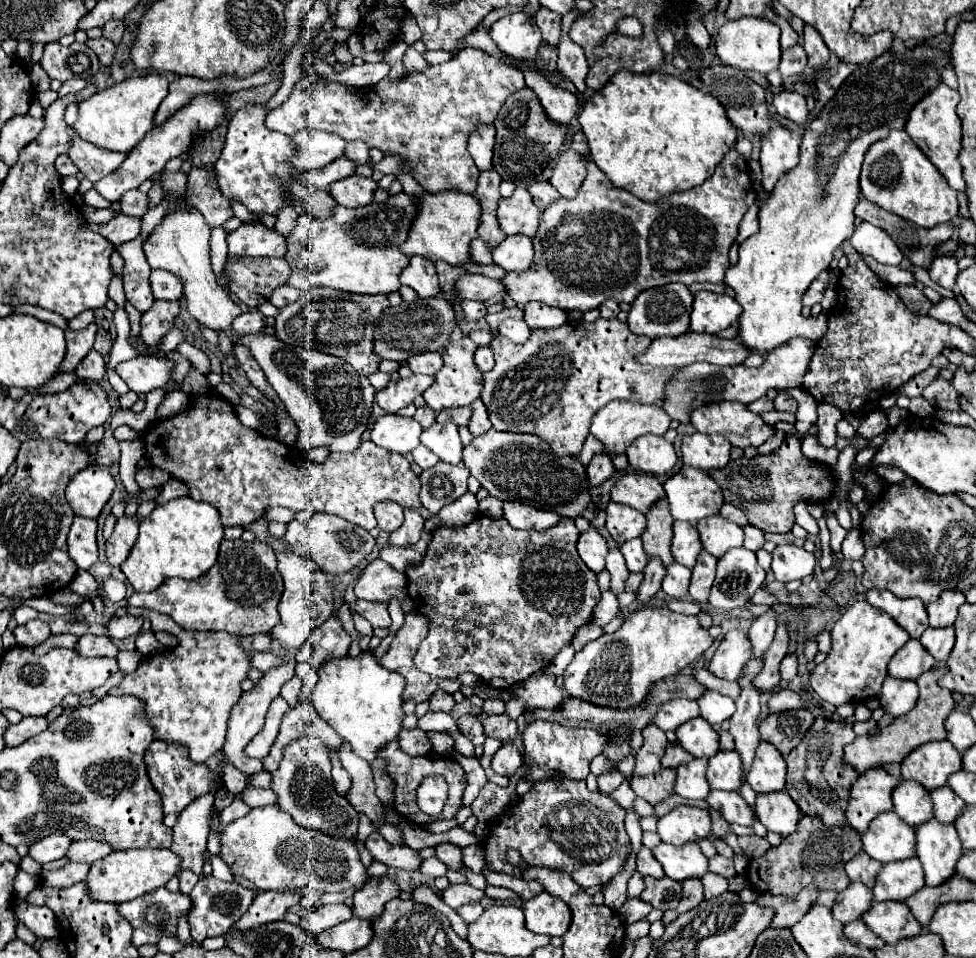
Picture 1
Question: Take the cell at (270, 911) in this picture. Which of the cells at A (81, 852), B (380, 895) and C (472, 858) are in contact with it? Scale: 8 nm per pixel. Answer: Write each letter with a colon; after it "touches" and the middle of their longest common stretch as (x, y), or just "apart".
A: apart
B: apart
C: apart

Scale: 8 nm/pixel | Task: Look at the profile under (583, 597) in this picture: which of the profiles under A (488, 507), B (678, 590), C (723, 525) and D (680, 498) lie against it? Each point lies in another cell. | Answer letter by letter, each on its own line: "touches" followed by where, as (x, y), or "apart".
A: touches (491, 517)
B: apart
C: apart
D: apart

